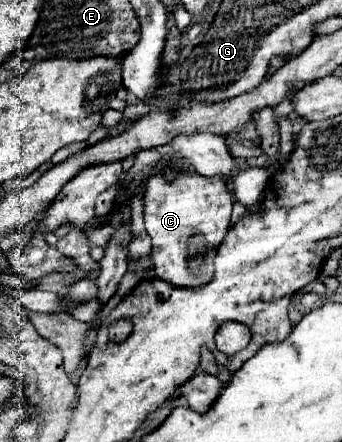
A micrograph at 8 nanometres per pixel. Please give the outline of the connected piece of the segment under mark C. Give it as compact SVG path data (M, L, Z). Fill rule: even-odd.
M167 170L159 176L153 176L147 182L147 194L143 202L145 202L145 228L153 244L151 262L155 276L179 288L207 284L209 272L195 274L189 268L187 240L191 236L201 234L205 238L207 252L213 252L223 242L223 236L231 226L231 206L233 206L225 180L219 180L217 176L207 178L199 174L187 178L185 170Z

